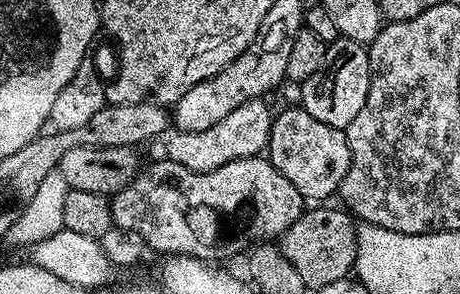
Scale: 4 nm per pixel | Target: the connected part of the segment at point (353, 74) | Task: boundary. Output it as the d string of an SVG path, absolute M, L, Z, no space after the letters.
M338 37L328 43L329 59L310 80L300 87L299 105L314 120L322 120L322 124L330 124L334 128L344 130L362 112L362 104L366 104L366 96L370 92L370 64L368 63L368 48L363 42L355 42L349 38Z

